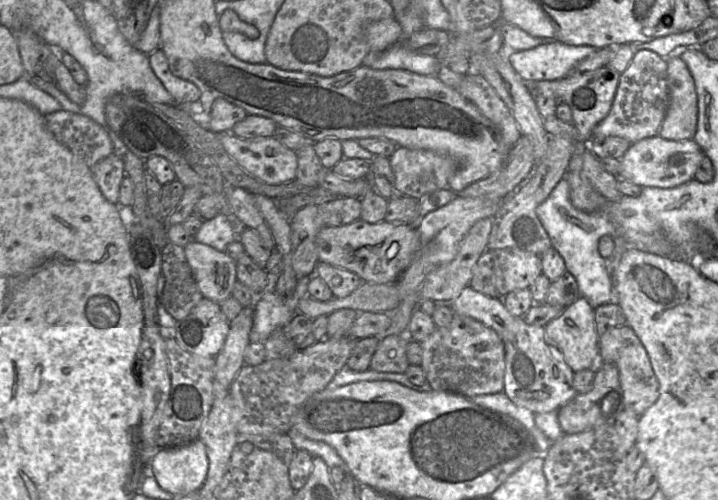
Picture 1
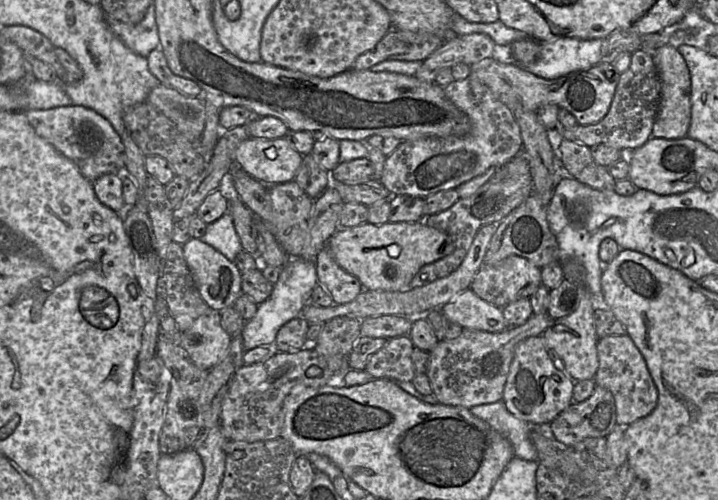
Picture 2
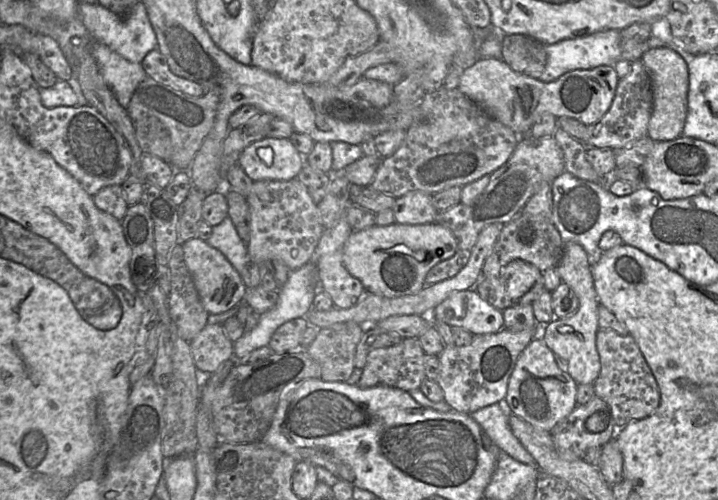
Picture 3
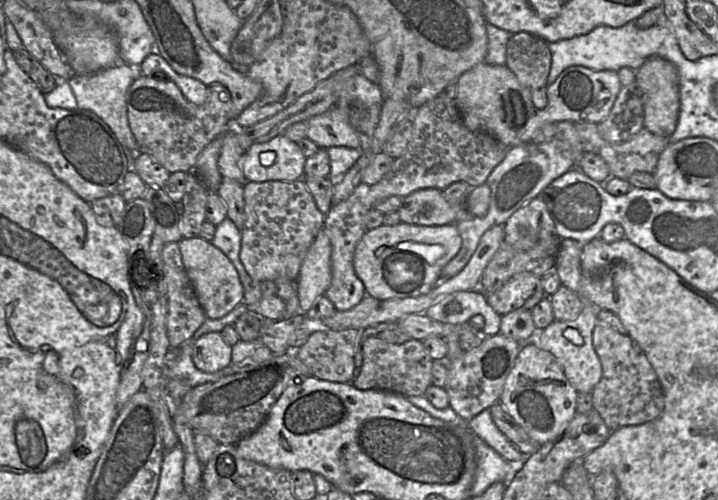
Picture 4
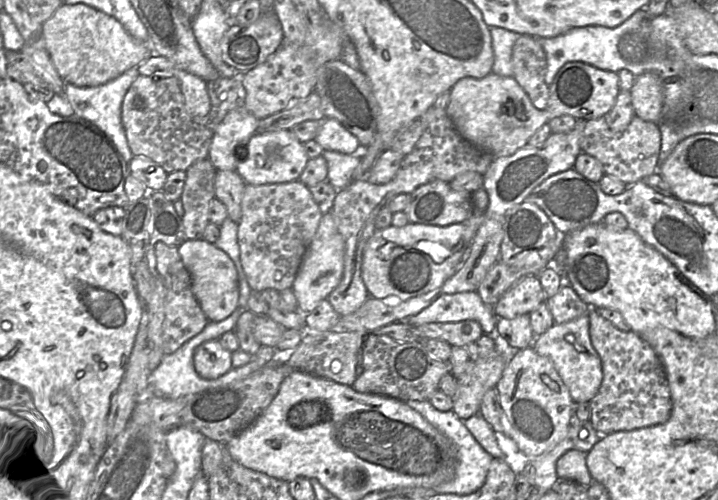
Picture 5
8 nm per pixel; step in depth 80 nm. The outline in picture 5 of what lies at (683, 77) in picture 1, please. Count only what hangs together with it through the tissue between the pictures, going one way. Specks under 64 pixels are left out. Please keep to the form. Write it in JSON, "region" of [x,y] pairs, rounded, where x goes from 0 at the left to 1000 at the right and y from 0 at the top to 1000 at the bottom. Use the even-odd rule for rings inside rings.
{"region":[[[901,144],[884,154],[877,182],[884,230],[898,242],[916,246],[923,212],[923,174],[918,152]]]}

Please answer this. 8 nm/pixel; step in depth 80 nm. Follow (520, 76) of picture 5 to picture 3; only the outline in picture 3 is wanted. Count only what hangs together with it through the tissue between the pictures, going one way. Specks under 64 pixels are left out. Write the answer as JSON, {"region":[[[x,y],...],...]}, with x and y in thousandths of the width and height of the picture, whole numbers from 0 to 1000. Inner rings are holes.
{"region":[[[705,70],[699,86],[699,114],[717,144],[751,158],[762,124],[759,92],[734,70]]]}

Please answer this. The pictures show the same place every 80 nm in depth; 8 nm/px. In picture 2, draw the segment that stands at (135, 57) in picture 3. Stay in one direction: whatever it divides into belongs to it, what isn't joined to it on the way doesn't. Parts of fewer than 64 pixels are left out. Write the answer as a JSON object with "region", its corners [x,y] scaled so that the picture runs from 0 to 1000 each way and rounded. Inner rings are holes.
{"region":[[[209,10],[199,38],[191,48],[174,48],[148,34],[150,52],[169,82],[188,106],[205,114],[210,102],[221,96],[216,16]]]}

